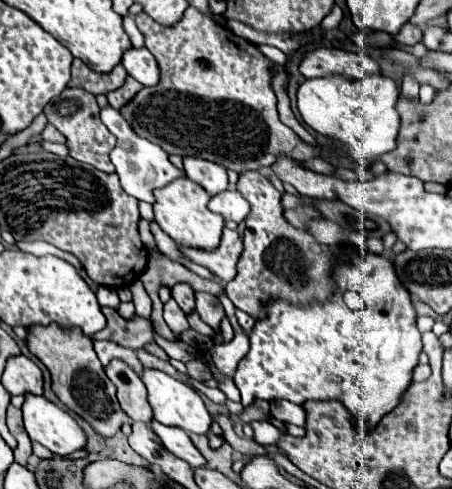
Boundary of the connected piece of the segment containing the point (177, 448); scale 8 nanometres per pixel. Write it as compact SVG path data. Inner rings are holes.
M153 421L151 429L161 437L163 445L173 455L177 455L179 459L187 461L193 469L199 469L199 467L205 467L207 465L205 457L197 451L197 447L191 443L189 435L183 429L179 429L179 427L167 427L167 425L161 425L159 421Z

